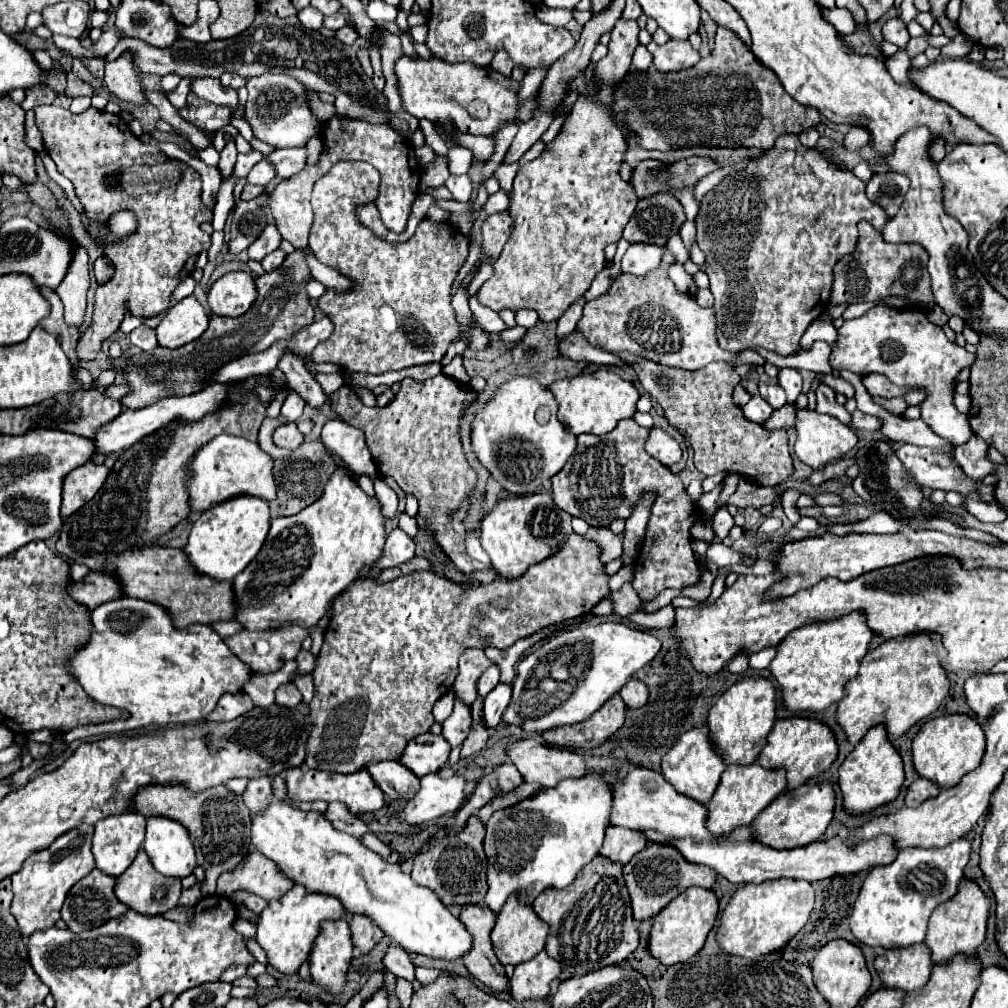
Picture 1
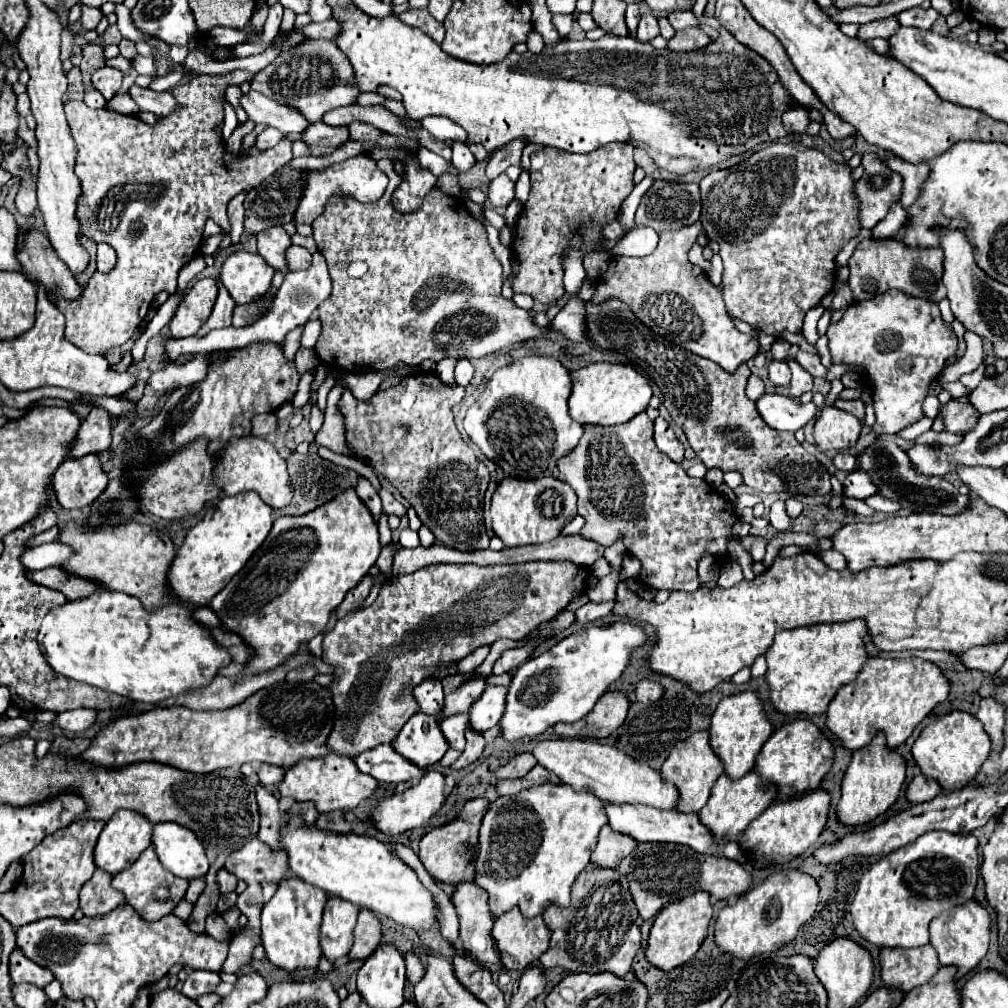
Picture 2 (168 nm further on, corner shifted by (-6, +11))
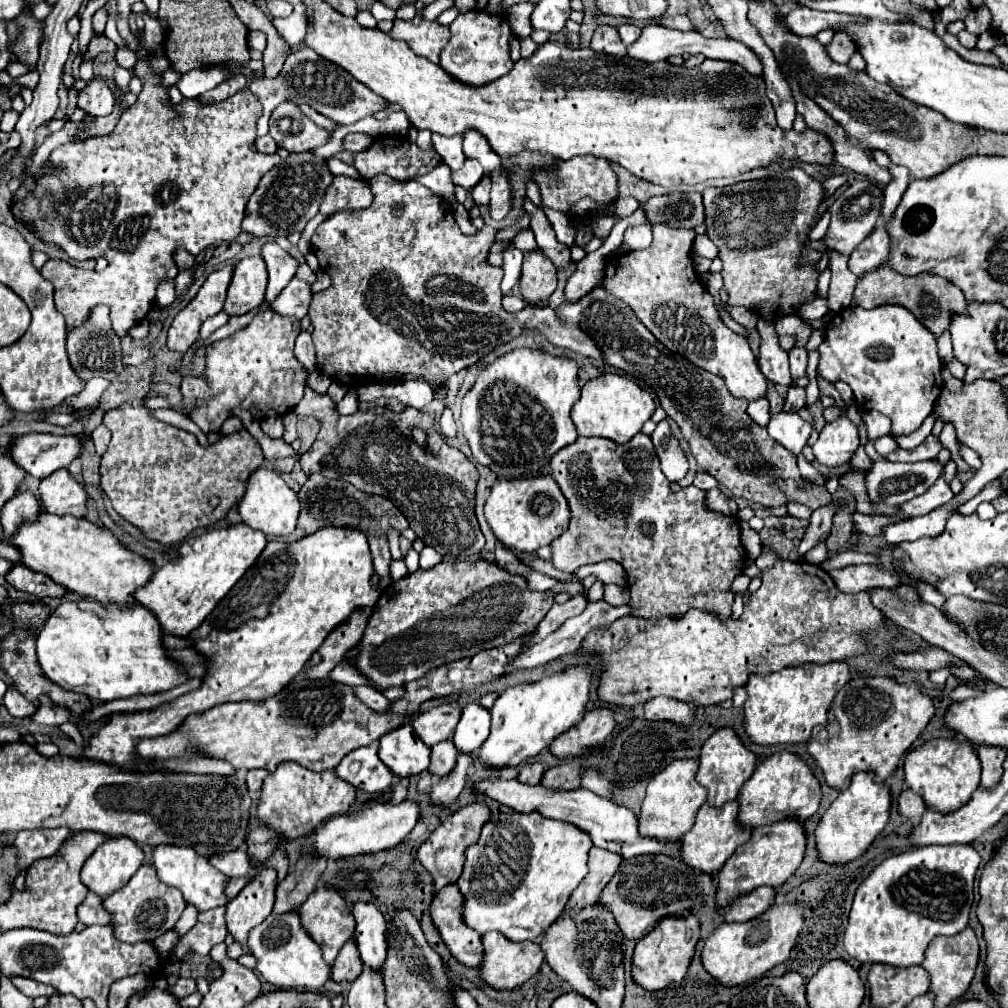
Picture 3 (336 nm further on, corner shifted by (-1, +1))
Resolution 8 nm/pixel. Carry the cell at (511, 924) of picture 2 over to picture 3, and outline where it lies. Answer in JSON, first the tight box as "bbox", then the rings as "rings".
{"bbox":[481,931,545,991],"rings":[[[489,931],[481,937],[483,943],[483,963],[481,963],[481,979],[499,991],[511,991],[515,987],[521,987],[525,981],[529,981],[541,967],[545,953],[537,943],[523,941],[513,943],[507,937],[503,937],[497,931]]]}

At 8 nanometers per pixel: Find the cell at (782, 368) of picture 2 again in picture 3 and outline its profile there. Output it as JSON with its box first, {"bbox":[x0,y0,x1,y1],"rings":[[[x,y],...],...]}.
{"bbox":[757,317,791,387],"rings":[[[759,317],[757,319],[757,331],[761,335],[759,359],[757,359],[759,369],[775,385],[787,385],[789,387],[791,385],[789,359],[787,359],[787,351],[783,351],[779,345],[779,335],[775,331],[775,323]]]}

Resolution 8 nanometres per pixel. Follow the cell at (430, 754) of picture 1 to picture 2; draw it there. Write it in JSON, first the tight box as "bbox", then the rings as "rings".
{"bbox":[392,713,448,769],"rings":[[[416,713],[402,727],[392,747],[420,769],[438,763],[448,751],[448,743],[438,727],[438,721],[426,713]]]}

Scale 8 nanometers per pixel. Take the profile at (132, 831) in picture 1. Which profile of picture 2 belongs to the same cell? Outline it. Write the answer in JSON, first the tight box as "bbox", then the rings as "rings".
{"bbox":[94,809,152,875],"rings":[[[126,809],[116,811],[98,837],[94,861],[100,869],[116,875],[138,859],[150,845],[150,837],[152,823],[144,815]]]}

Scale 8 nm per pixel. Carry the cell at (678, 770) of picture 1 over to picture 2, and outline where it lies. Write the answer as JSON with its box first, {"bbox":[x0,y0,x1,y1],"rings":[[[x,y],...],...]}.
{"bbox":[660,731,724,813],"rings":[[[694,731],[694,735],[690,735],[688,739],[684,741],[678,741],[670,755],[666,757],[664,765],[660,767],[660,773],[666,781],[674,783],[680,791],[680,801],[678,801],[678,811],[682,813],[692,813],[692,811],[700,811],[706,801],[708,801],[708,795],[716,783],[716,779],[724,773],[724,767],[722,767],[722,761],[718,759],[718,755],[712,751],[710,747],[710,739],[708,739],[708,731]]]}

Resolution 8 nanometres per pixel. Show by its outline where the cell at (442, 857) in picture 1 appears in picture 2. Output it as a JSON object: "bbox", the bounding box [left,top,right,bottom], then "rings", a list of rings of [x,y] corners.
{"bbox":[420,797,488,885],"rings":[[[478,797],[464,805],[460,815],[450,821],[448,825],[436,827],[430,833],[426,833],[420,841],[420,861],[426,867],[426,871],[440,883],[446,885],[458,885],[458,883],[472,883],[474,881],[474,867],[478,857],[478,829],[482,823],[482,817],[488,809],[488,799]]]}

